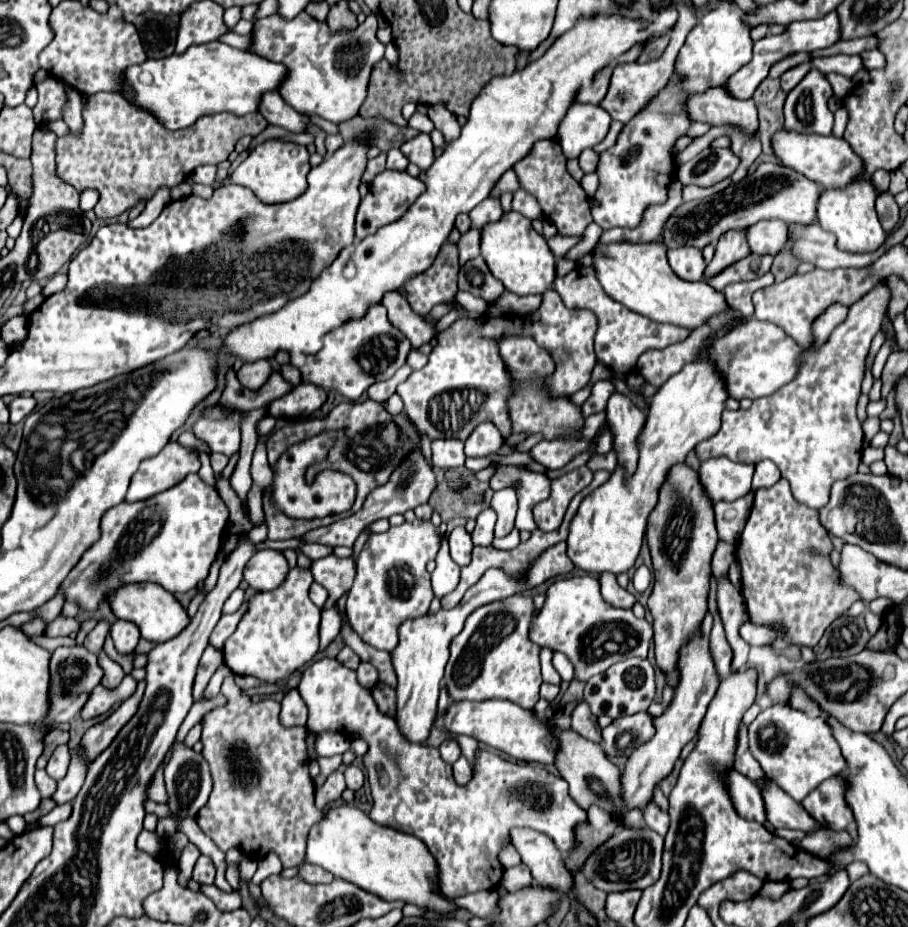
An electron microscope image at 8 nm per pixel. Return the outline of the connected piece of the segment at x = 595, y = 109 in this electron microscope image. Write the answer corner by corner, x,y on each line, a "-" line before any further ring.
573,104
559,124
557,142
567,158
577,158
583,148
593,148
609,132
611,116
601,106

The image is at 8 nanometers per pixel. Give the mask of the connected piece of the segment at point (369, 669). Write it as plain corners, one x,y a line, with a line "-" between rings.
367,662
360,663
356,672
358,682
365,688
371,688
379,681
377,669

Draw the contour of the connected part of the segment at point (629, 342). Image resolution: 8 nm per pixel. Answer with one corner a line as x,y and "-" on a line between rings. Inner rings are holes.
577,266
567,276
555,278
553,290
559,292
561,300
567,304
567,308
589,308
597,314
597,318
599,318
599,330
595,336
597,360
607,364
611,370
615,370
619,374
629,374
635,368
637,358
645,350
665,348
669,344
685,340
689,334
683,328
675,328
673,324
659,324
645,316
639,316
637,312
631,312
629,308
623,308
623,304
619,304
607,296
607,292
601,288
601,284
597,280
595,268
591,268
591,266

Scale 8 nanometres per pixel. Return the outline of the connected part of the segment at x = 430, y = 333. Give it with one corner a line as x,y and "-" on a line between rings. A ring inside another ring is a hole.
387,292
387,294
383,294
381,304
387,308
391,324
395,328
399,328
409,338
409,342
413,344
413,348
417,348
421,344
427,344
435,336
433,324
427,324
425,318
417,316
411,310
409,302
399,292

